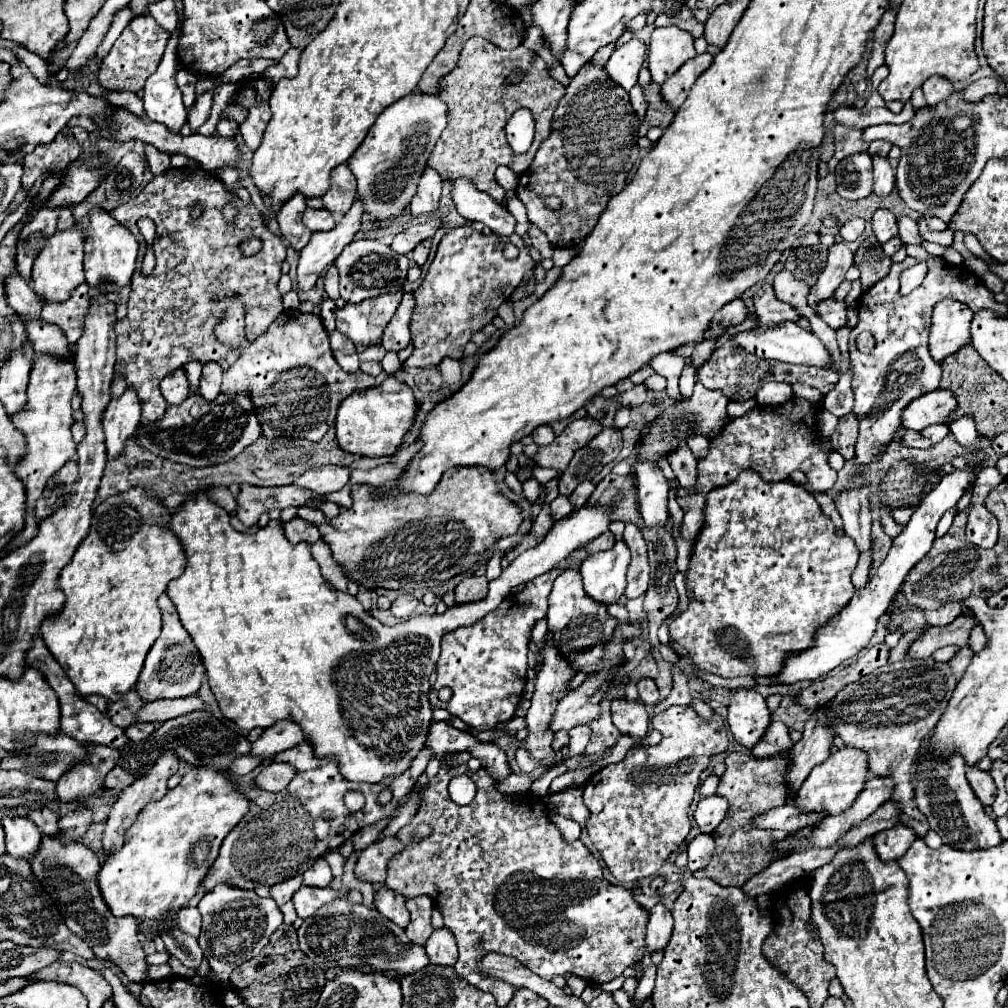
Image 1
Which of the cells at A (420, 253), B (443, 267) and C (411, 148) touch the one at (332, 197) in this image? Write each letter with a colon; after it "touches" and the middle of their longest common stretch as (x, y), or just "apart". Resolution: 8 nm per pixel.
A: apart
B: apart
C: touches (355, 178)

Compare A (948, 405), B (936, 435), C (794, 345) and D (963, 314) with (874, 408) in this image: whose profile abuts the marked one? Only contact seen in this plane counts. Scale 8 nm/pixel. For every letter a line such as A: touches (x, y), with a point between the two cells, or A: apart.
A: touches (912, 401)
B: apart
C: apart
D: touches (931, 323)

